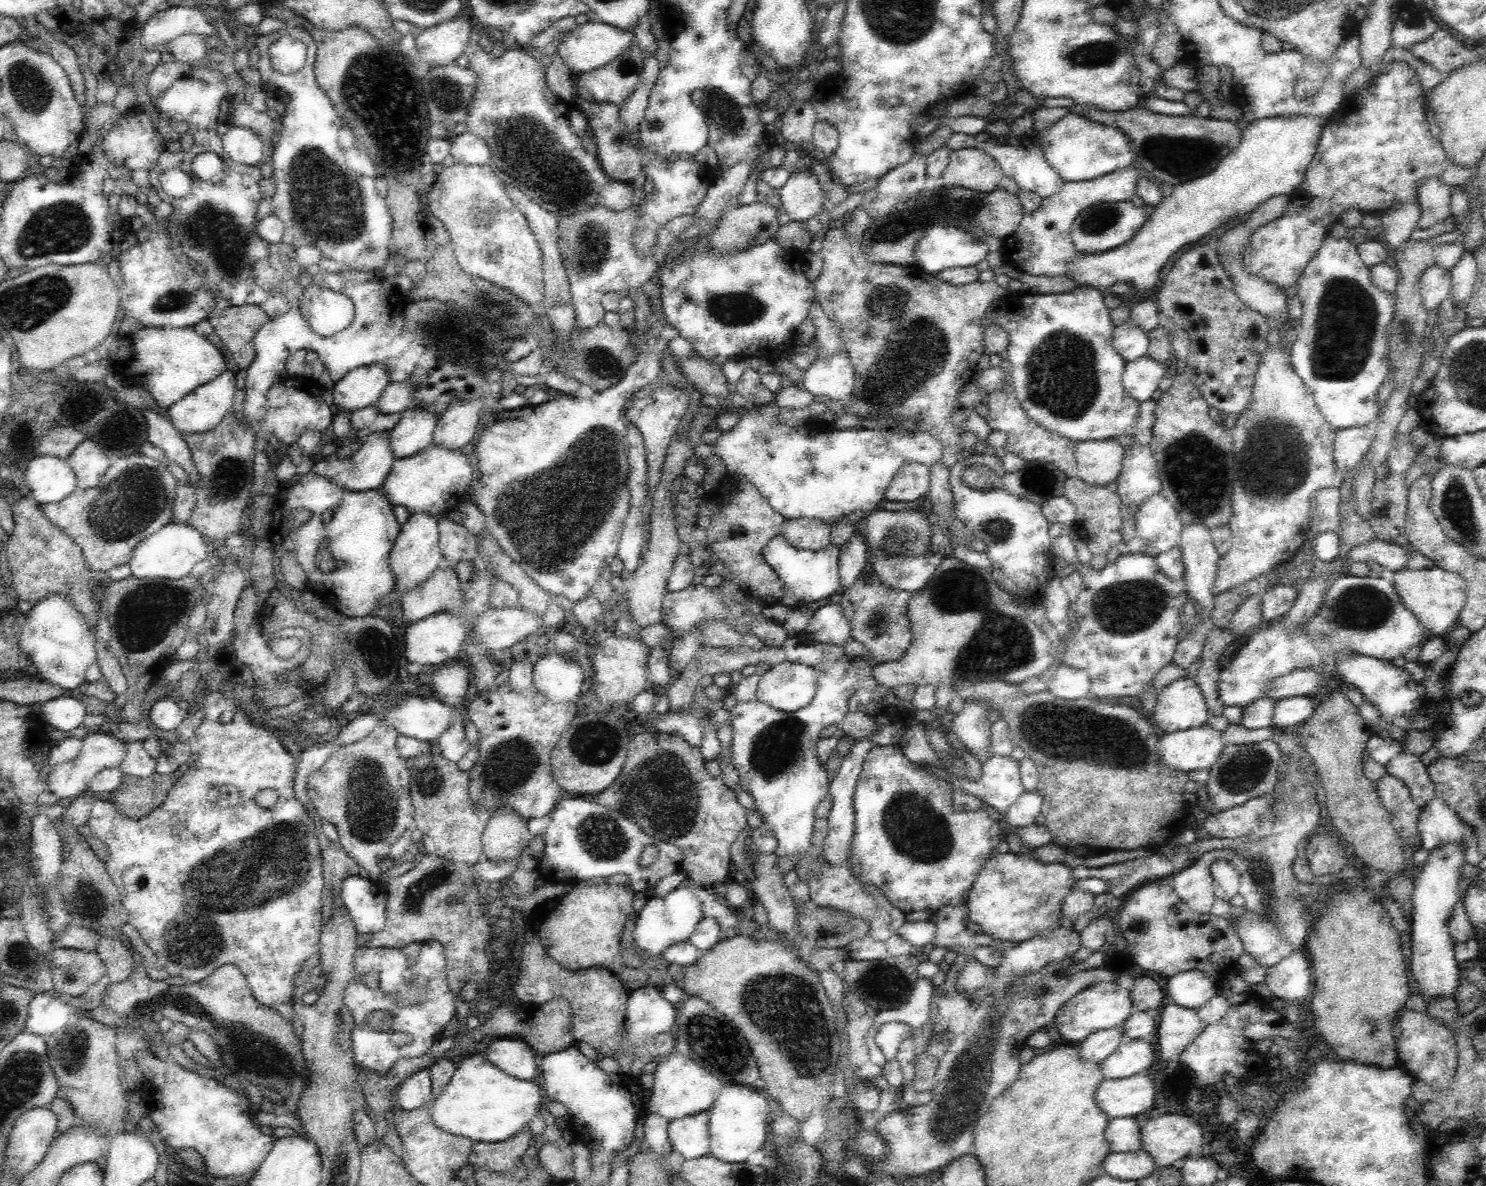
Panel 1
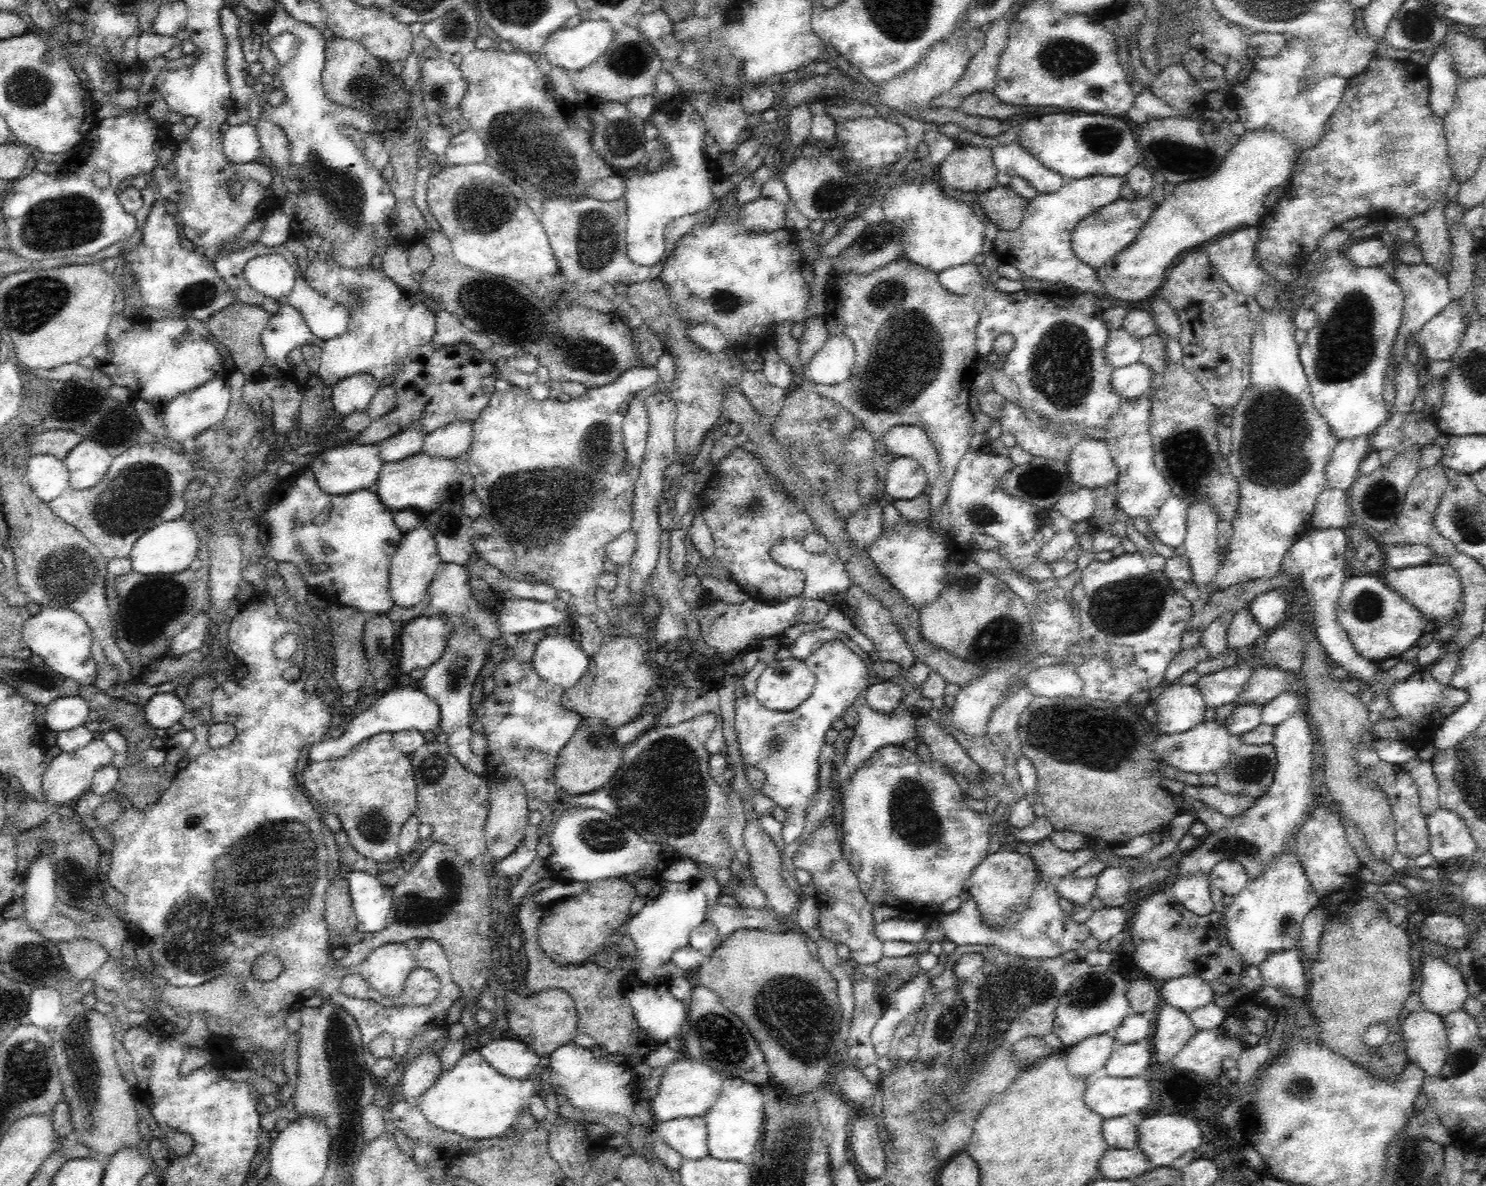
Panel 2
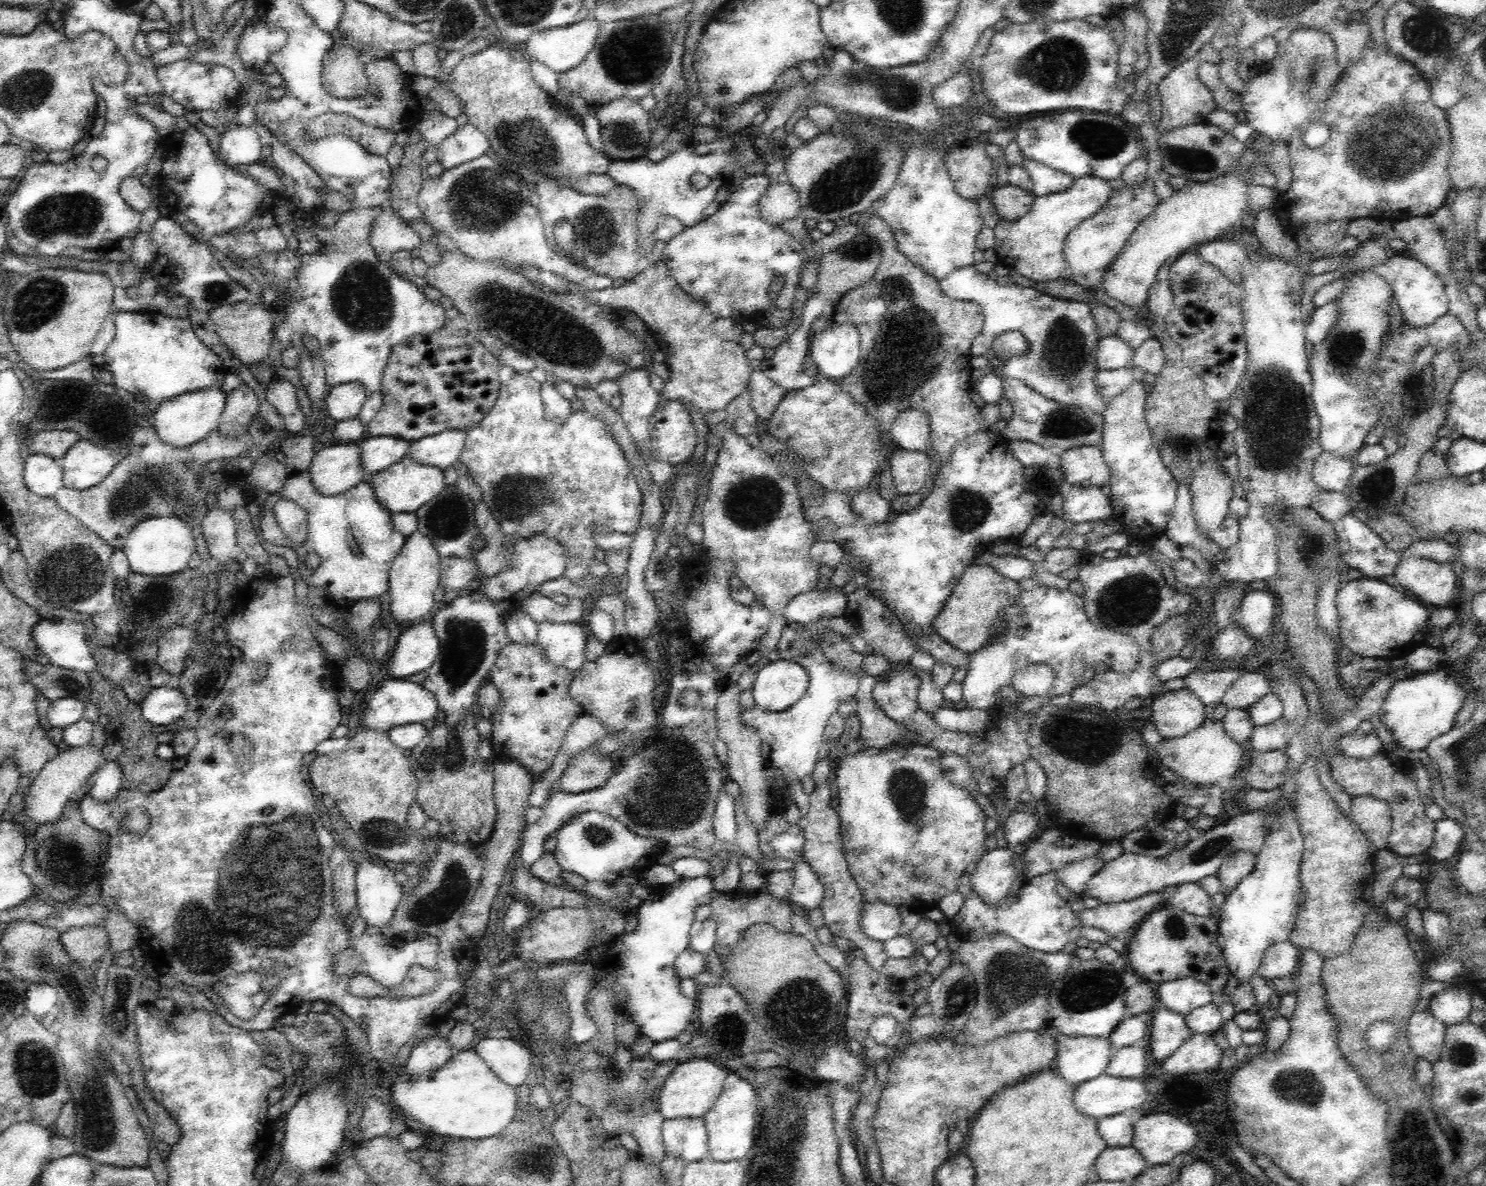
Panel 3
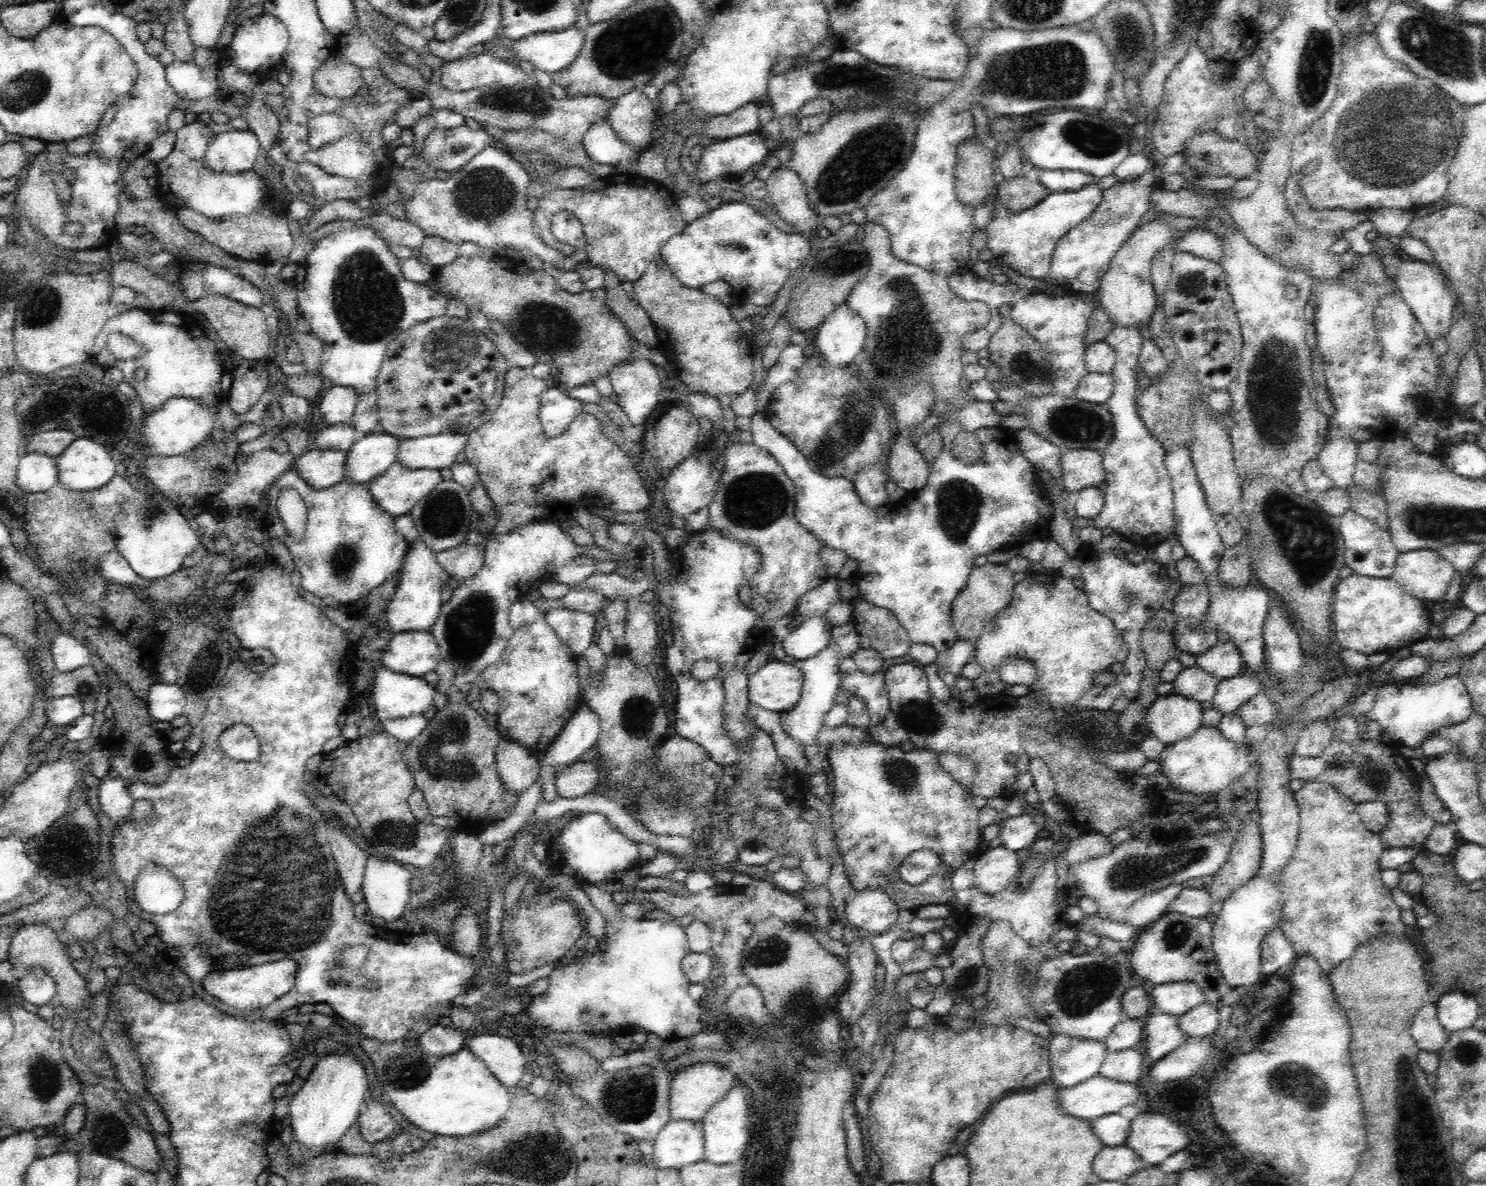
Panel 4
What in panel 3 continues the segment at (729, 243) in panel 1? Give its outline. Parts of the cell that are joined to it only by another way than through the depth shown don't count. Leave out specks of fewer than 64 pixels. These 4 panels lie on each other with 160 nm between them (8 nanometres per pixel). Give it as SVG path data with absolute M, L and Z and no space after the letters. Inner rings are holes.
M773 181L759 200L759 214L772 225L780 225L784 220L796 217L799 208L798 191L789 182Z

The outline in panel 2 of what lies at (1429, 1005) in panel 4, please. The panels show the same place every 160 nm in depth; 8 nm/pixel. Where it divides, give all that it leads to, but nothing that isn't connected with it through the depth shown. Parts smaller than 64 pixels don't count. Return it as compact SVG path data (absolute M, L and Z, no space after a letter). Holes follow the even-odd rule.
M1420 1008L1401 1022L1402 1039L1409 1062L1414 1062L1427 1074L1434 1076L1444 1066L1448 1039L1441 1016Z

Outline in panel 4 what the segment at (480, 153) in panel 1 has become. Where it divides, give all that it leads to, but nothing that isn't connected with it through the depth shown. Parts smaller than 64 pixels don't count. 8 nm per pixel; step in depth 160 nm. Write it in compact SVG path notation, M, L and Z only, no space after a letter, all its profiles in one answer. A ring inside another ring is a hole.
M467 125L456 128L433 128L422 145L420 157L435 170L454 172L486 148L492 141L482 128L470 129Z

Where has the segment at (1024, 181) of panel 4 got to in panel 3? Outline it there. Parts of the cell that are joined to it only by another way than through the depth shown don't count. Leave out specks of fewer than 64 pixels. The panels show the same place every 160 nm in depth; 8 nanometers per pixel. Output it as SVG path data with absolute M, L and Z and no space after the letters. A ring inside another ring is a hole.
M1011 184L996 186L991 193L991 202L1002 221L1022 218L1031 208L1035 194Z

